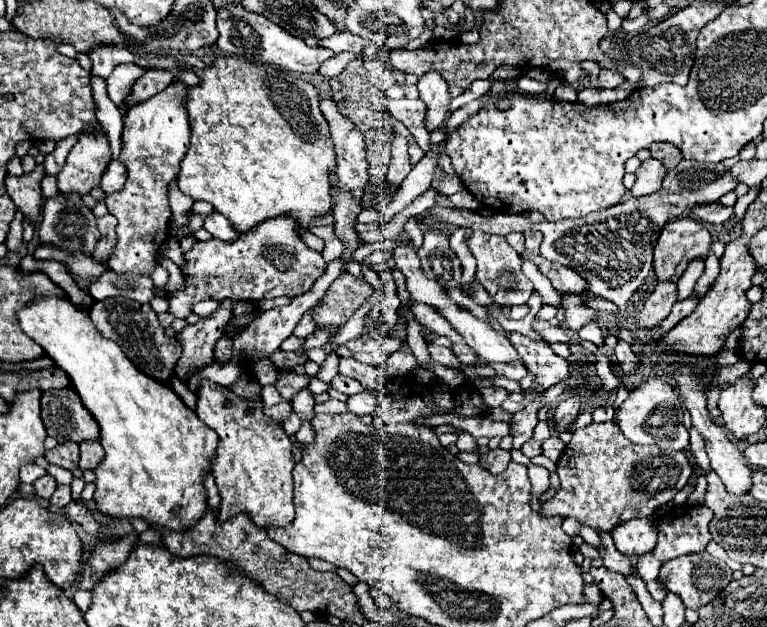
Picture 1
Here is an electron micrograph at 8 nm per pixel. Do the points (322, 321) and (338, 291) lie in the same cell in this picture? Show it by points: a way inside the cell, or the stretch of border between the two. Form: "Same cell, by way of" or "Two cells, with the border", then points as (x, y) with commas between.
Same cell, by way of (337, 307)

